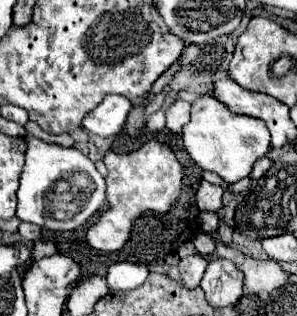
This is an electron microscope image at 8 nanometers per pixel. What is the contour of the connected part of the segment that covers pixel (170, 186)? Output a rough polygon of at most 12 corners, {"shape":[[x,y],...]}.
{"shape":[[159,140],[107,150],[109,210],[89,228],[95,250],[123,248],[133,220],[165,214],[181,164]]}

